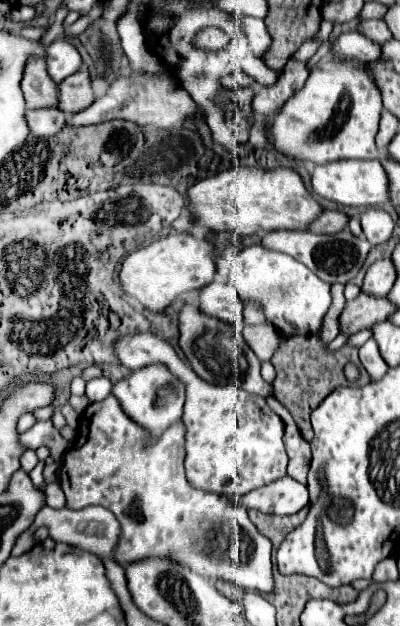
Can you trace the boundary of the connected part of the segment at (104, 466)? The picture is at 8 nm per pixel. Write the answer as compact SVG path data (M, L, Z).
M110 394L102 402L94 402L84 410L78 424L78 438L68 448L58 482L66 494L66 508L78 510L92 504L108 508L120 522L120 540L112 552L118 564L132 564L146 558L170 558L212 580L226 580L242 590L270 594L274 590L272 576L272 542L260 536L250 522L246 508L228 504L228 498L194 488L184 474L184 426L182 422L166 430L154 444L146 446L144 432L124 416L118 400Z

